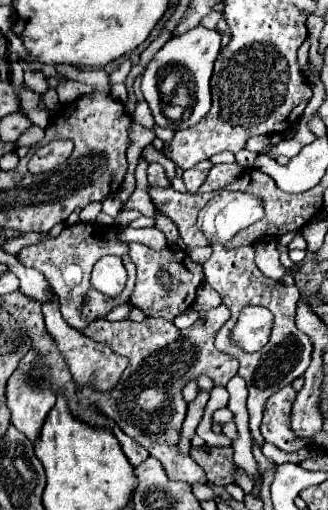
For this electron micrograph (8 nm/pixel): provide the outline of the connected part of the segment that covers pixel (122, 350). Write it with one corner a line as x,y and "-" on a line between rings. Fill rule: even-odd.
220,304
218,308
202,312
196,324
186,330
178,330
172,322
164,318
146,318
144,322
96,320
88,324
86,330
82,330
92,340
110,346
116,354
130,360
130,366
124,370
118,386
112,392
96,394
88,388
80,388
84,400
98,404
100,410
108,418
112,418
128,436
142,444
150,452
150,456
158,458
170,480
180,480
188,484
208,482
204,470
196,466
190,456
178,456
176,450
178,434
188,408
182,396
182,388
202,374
212,378
214,386
226,386
228,380
236,376
238,360
214,348
214,336
228,320
228,316
228,308

